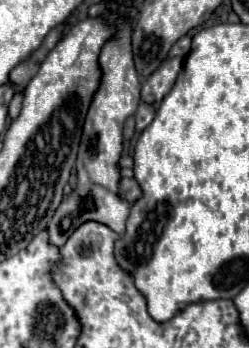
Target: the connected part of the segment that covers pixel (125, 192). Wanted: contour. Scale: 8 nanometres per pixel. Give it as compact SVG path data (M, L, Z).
M121 178L119 180L119 194L127 202L135 202L141 196L141 188L133 178Z

